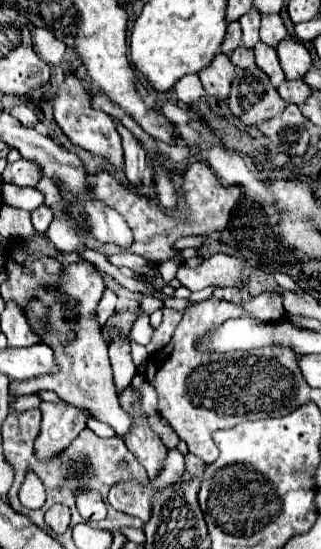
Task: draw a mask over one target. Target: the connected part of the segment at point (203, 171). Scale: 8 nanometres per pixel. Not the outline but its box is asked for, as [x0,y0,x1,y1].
[61,162,241,264]

